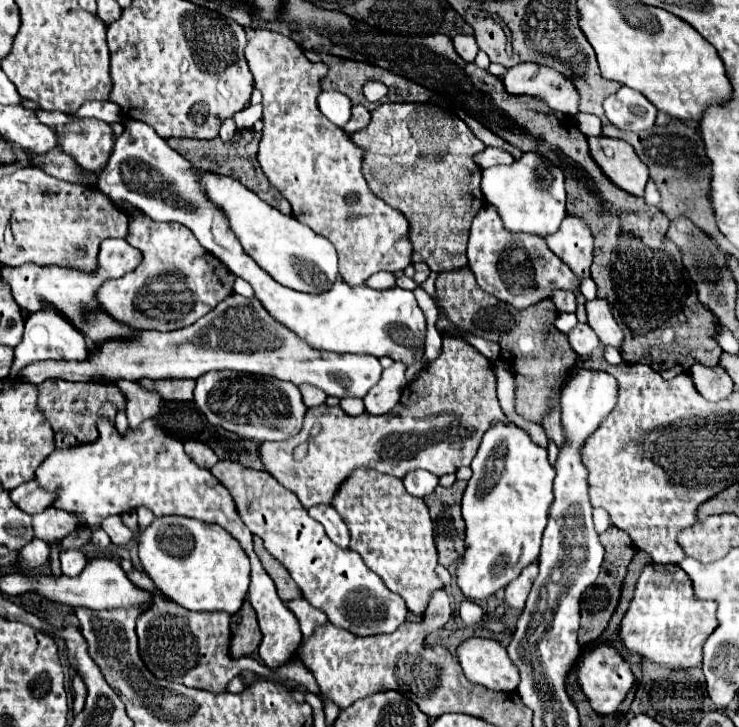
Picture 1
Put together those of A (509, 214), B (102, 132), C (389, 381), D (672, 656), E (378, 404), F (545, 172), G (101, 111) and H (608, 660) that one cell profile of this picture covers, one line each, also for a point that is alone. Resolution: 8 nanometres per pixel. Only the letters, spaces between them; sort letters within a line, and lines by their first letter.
A F
B
C E
D
G
H

